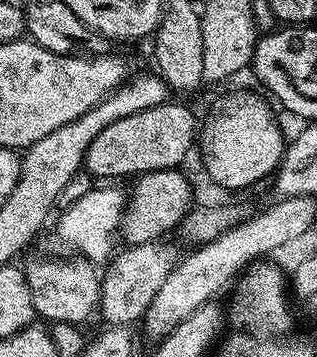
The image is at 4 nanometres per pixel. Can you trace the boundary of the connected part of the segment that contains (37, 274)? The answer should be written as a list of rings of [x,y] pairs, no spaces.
[[[68,256],[63,260],[52,261],[56,262],[44,262],[41,266],[27,267],[26,270],[30,297],[33,301],[35,313],[39,315],[40,318],[44,317],[45,320],[43,319],[43,321],[45,323],[69,322],[72,326],[78,325],[79,322],[88,322],[92,317],[95,319],[100,309],[100,283],[102,281],[97,267],[84,261],[84,259],[79,256]]]

